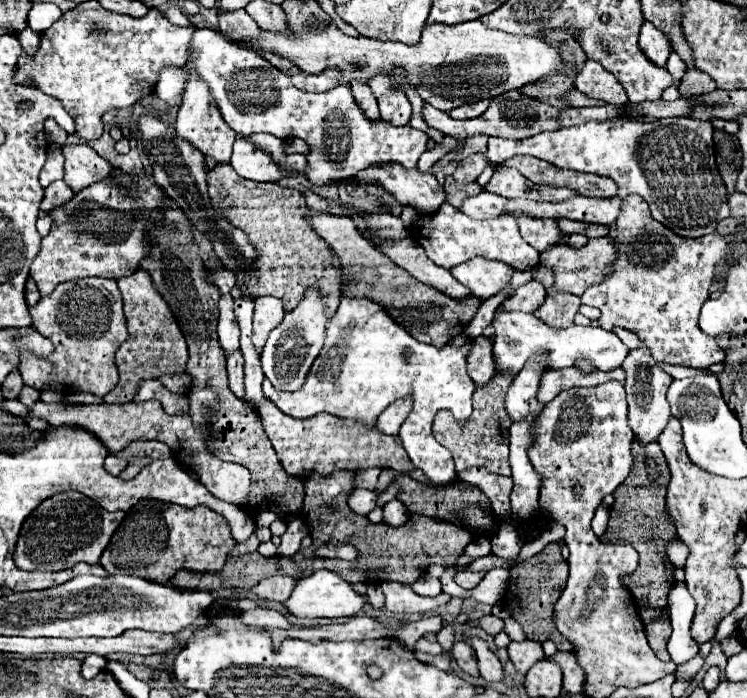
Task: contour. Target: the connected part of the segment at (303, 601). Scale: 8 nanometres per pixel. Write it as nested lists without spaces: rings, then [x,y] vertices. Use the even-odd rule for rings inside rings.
[[[316,570],[312,576],[306,576],[298,580],[292,596],[284,602],[290,614],[296,616],[328,616],[328,618],[338,618],[338,616],[356,616],[362,612],[362,608],[368,604],[368,594],[360,594],[354,590],[350,582],[346,582],[338,572],[332,570]]]

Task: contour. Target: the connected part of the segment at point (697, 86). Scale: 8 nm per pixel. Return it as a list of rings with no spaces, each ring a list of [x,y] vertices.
[[[688,68],[686,76],[680,82],[680,96],[688,98],[688,96],[702,96],[716,90],[714,80],[710,80],[710,76],[706,76],[704,72],[696,70],[696,68]]]

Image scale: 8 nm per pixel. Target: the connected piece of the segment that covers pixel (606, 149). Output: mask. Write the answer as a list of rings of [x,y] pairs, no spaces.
[[[686,116],[654,122],[584,122],[526,140],[488,138],[486,156],[490,164],[500,166],[516,154],[528,154],[558,168],[610,176],[618,184],[618,196],[640,194],[650,204],[652,216],[658,222],[680,236],[698,238],[712,234],[718,222],[730,216],[726,186],[716,170],[712,132],[710,124],[700,124],[700,120]]]

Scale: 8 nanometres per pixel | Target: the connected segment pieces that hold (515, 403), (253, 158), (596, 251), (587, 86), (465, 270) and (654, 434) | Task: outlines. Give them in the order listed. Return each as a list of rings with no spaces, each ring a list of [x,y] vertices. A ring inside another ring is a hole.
[[[526,364],[526,368],[510,384],[506,394],[506,412],[514,422],[524,420],[528,414],[540,412],[536,392],[542,374],[544,374],[542,364]]]
[[[238,138],[234,142],[232,168],[236,170],[238,176],[254,180],[254,182],[276,182],[282,176],[292,176],[294,174],[294,172],[280,170],[268,154],[260,152],[258,148],[254,148],[254,144],[250,144],[242,138]]]
[[[608,236],[594,238],[580,250],[558,244],[558,248],[550,248],[540,254],[540,264],[554,272],[554,288],[576,294],[576,296],[582,296],[588,286],[602,280],[602,276],[606,276],[606,272],[610,272],[612,262],[614,262],[614,242]]]
[[[586,60],[584,68],[574,78],[574,88],[588,98],[604,100],[608,104],[626,104],[626,92],[612,72],[594,60]]]
[[[472,258],[468,262],[458,264],[456,268],[450,268],[450,274],[470,288],[474,296],[480,300],[486,300],[508,286],[510,276],[514,274],[514,268],[502,264],[502,262],[490,262],[486,258]]]
[[[640,340],[640,346],[630,350],[626,360],[622,362],[622,370],[626,372],[626,396],[628,396],[628,422],[634,434],[640,438],[640,442],[650,442],[656,440],[666,426],[666,420],[670,418],[670,404],[666,400],[666,392],[672,384],[672,376],[664,372],[656,360],[652,358],[650,348],[646,346],[644,340]]]

